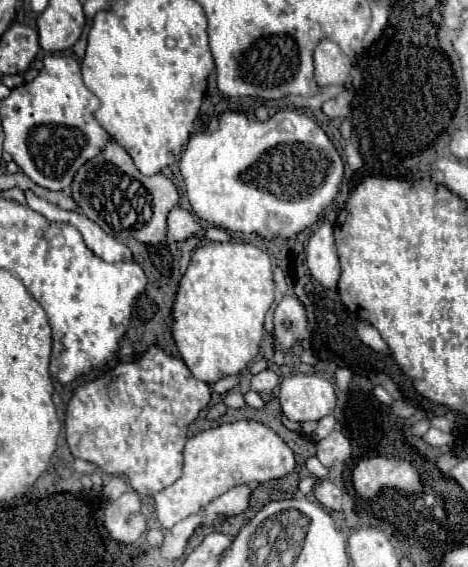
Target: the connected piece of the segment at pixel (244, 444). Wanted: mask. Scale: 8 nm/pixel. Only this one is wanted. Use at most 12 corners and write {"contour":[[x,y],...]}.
{"contour":[[248,419],[188,439],[154,495],[164,529],[236,485],[292,473],[292,449]]}

